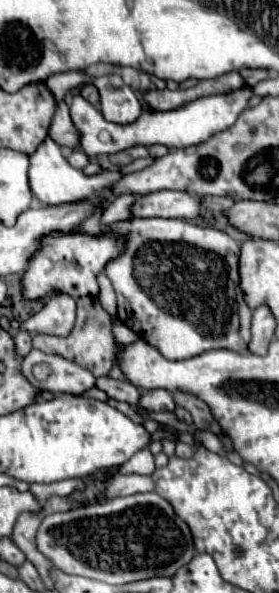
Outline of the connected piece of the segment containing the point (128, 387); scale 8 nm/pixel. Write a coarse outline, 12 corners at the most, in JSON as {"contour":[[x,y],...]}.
{"contour":[[100,376],[96,388],[118,402],[136,406],[140,390],[128,380]]}

